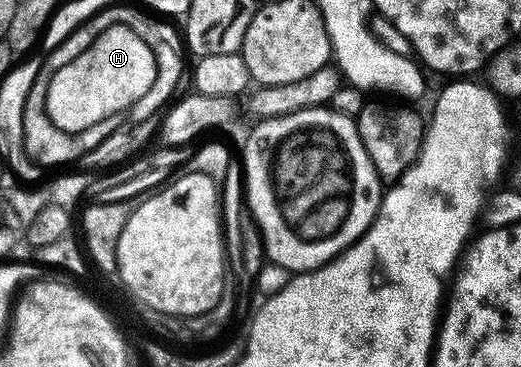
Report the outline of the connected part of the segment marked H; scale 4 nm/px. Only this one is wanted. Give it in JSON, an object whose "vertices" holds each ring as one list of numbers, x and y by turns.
{"vertices":[[116,23,103,28,96,37,68,63,60,63,49,83,46,93,48,116,66,133,76,134,104,117,125,112,154,84,154,55,134,30,126,24]]}

